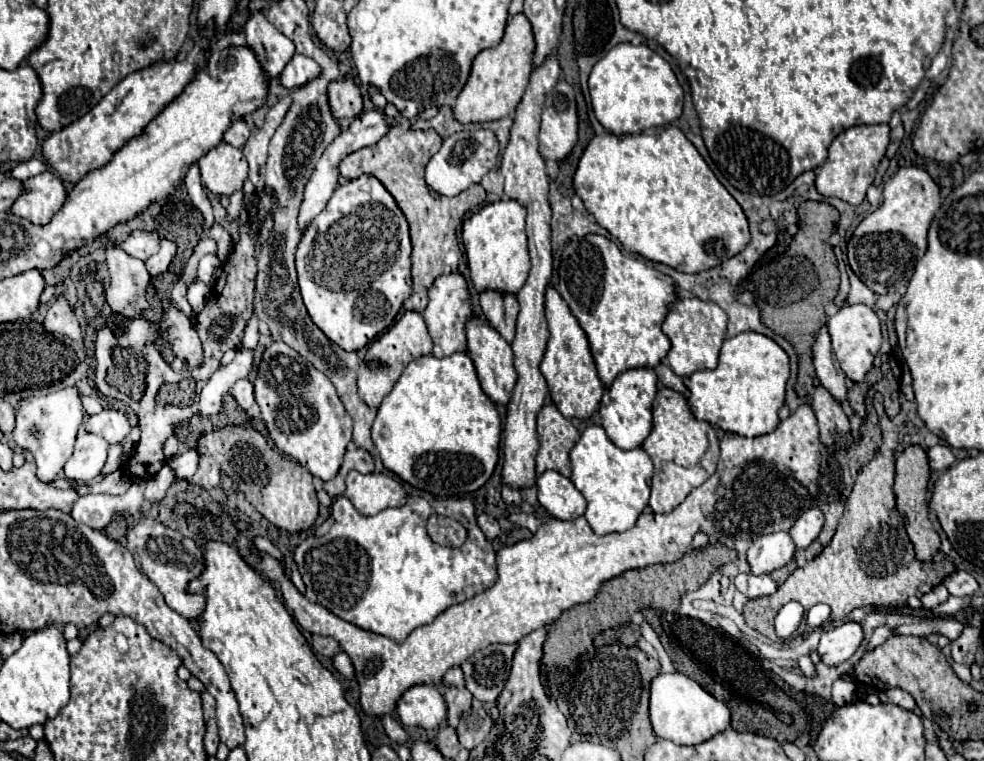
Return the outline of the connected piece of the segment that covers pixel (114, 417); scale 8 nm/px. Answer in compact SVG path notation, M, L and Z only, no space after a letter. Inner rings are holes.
M103 409L97 415L91 415L83 421L85 431L101 435L107 443L119 443L131 431L127 417L115 409Z

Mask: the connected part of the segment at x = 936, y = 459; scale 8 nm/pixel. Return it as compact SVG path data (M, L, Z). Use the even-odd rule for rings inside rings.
M935 445L927 451L927 455L929 455L929 467L933 471L943 471L955 463L955 455L947 445Z

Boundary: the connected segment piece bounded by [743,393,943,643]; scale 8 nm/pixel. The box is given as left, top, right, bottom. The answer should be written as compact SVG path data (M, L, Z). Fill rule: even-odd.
M881 393L873 395L873 407L879 415L883 443L877 449L875 457L859 471L853 491L845 501L845 511L839 519L833 539L805 567L795 569L773 595L751 599L743 607L743 617L747 627L759 631L761 635L769 637L775 643L783 643L783 639L777 637L773 619L779 613L779 609L789 601L797 601L805 609L817 603L827 603L831 607L833 621L841 621L857 607L877 605L877 609L881 607L901 609L907 605L907 599L911 595L923 597L943 581L939 565L935 565L933 561L921 563L915 559L913 545L905 533L903 517L895 509L895 495L893 495L893 473L895 473L893 451L897 447L897 427L889 421L889 417L883 411Z

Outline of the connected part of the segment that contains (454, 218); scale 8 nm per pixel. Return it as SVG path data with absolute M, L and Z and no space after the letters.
M399 125L391 127L391 131L373 147L359 149L351 155L347 155L339 163L339 173L345 179L357 179L363 173L369 173L377 177L385 189L393 195L397 201L399 209L403 211L409 229L411 229L411 243L413 243L413 293L403 301L403 309L407 311L423 311L427 307L427 291L433 285L433 281L441 275L449 275L457 271L463 253L457 243L457 227L461 225L461 219L467 211L473 211L475 207L481 207L485 203L485 189L481 185L473 185L465 189L463 193L455 197L443 197L435 195L425 179L423 171L429 159L439 151L441 147L441 137L437 131L427 129L427 131L413 131L413 129L403 129Z

